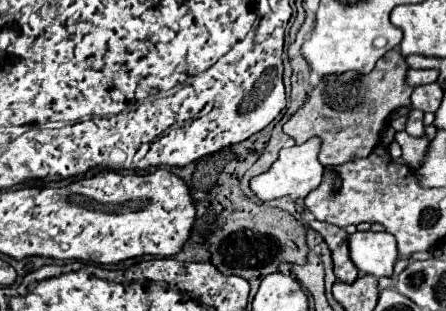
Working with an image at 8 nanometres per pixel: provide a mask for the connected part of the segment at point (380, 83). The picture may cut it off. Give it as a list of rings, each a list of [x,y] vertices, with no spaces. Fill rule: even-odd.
[[[394,48],[388,50],[388,54],[384,54],[368,74],[330,74],[318,82],[318,86],[308,94],[304,106],[284,124],[284,132],[294,138],[296,144],[304,144],[308,138],[320,136],[320,162],[324,166],[344,164],[352,158],[366,158],[372,152],[372,144],[368,140],[382,138],[390,114],[398,108],[412,108],[410,94],[414,88],[406,84],[406,72],[408,64],[400,50]]]

